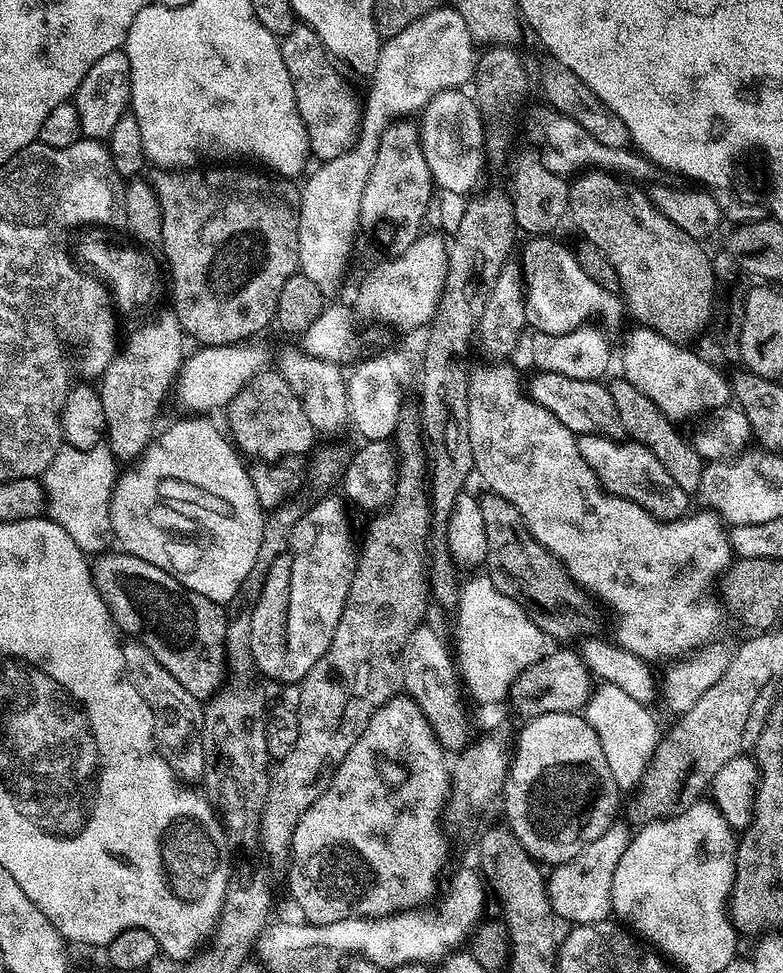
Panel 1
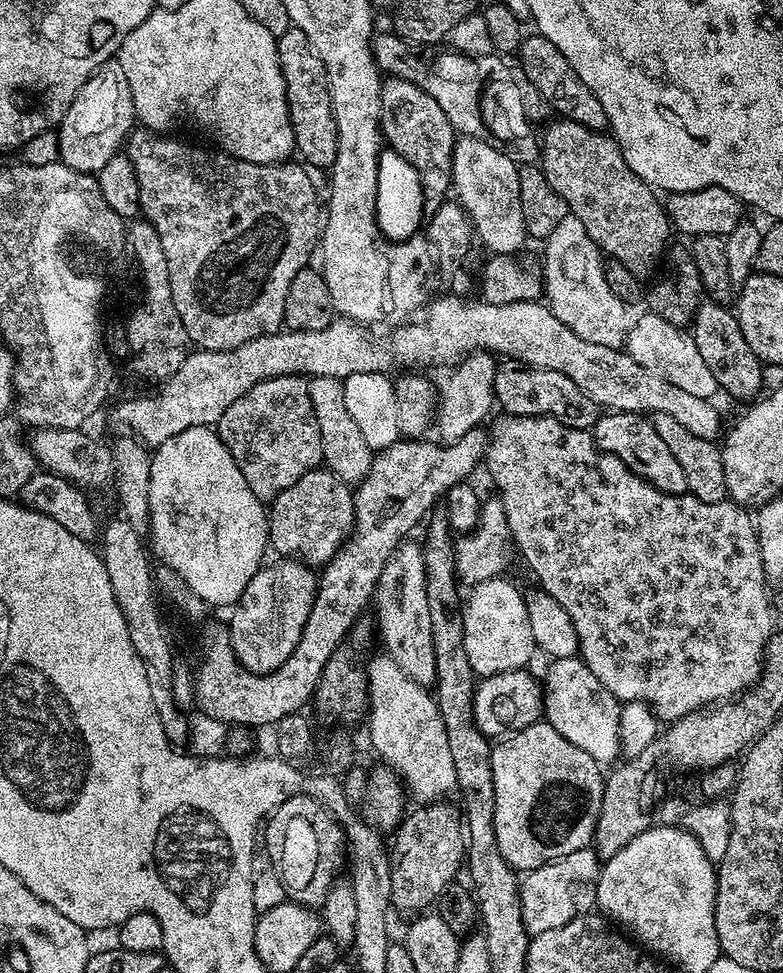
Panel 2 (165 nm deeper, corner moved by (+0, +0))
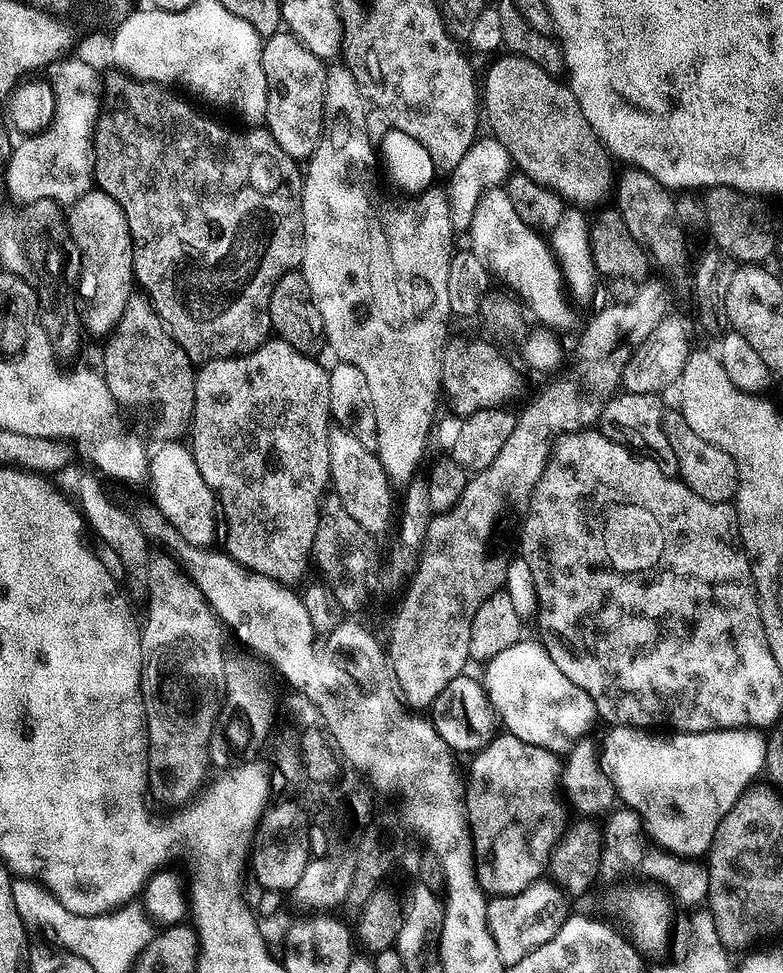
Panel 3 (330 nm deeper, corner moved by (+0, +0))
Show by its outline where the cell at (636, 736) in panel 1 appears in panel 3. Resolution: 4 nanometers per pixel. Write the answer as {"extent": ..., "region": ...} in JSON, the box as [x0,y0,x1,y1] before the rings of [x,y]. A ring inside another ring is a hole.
{"extent":[482,638,597,752],"region":[[[521,638],[518,642],[514,642],[514,646],[506,646],[502,654],[487,661],[483,668],[482,683],[488,691],[492,708],[497,712],[499,723],[503,727],[504,724],[508,727],[505,728],[507,735],[517,736],[524,742],[556,752],[563,740],[577,742],[585,739],[589,735],[587,732],[591,730],[592,723],[597,723],[596,703],[590,698],[590,694],[586,694],[582,686],[574,686],[574,682],[570,682],[570,678],[566,678],[566,674],[558,670],[554,658],[550,658],[548,649],[539,639]]]}

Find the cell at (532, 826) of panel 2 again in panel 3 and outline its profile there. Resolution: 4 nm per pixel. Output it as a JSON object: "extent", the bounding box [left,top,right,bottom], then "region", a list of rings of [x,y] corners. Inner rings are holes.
{"extent":[464,734,569,897],"region":[[[507,734],[493,736],[485,748],[471,757],[468,776],[466,772],[464,811],[468,813],[472,849],[476,852],[476,877],[489,897],[518,894],[541,879],[549,867],[552,852],[569,823],[569,809],[562,799],[562,760],[558,757],[556,752]]]}

